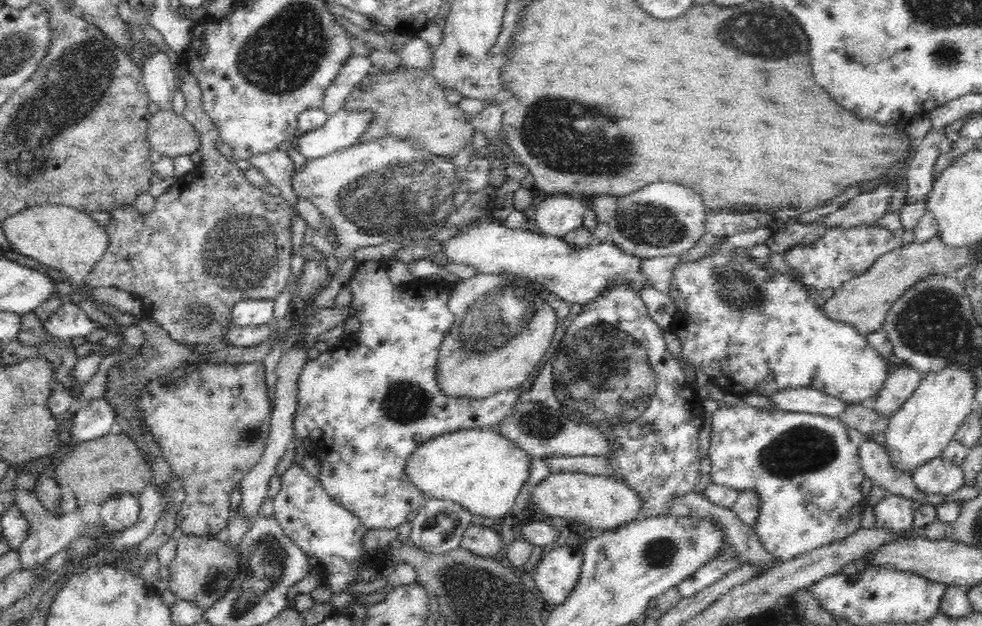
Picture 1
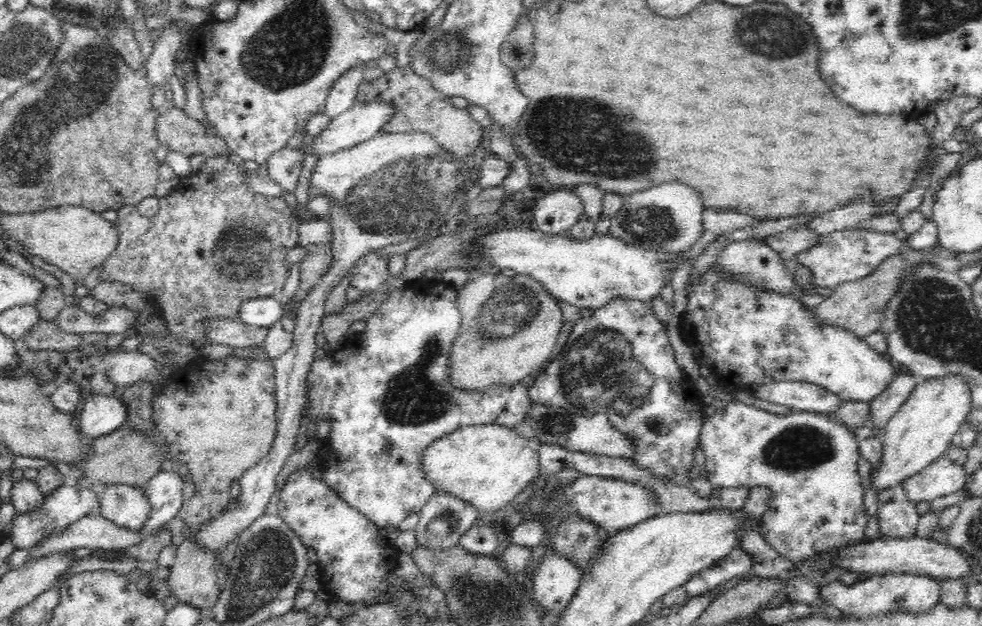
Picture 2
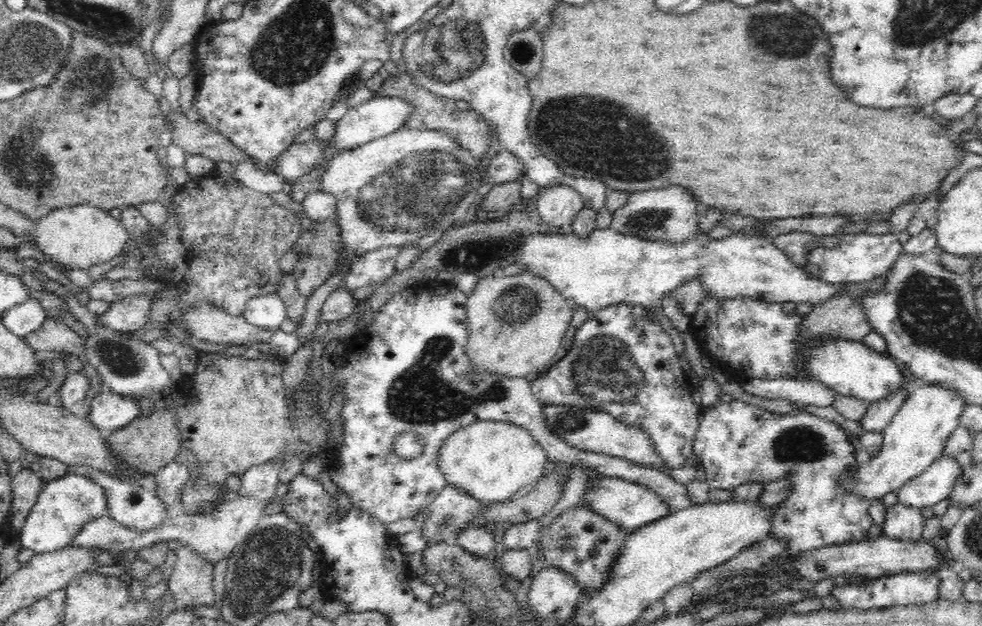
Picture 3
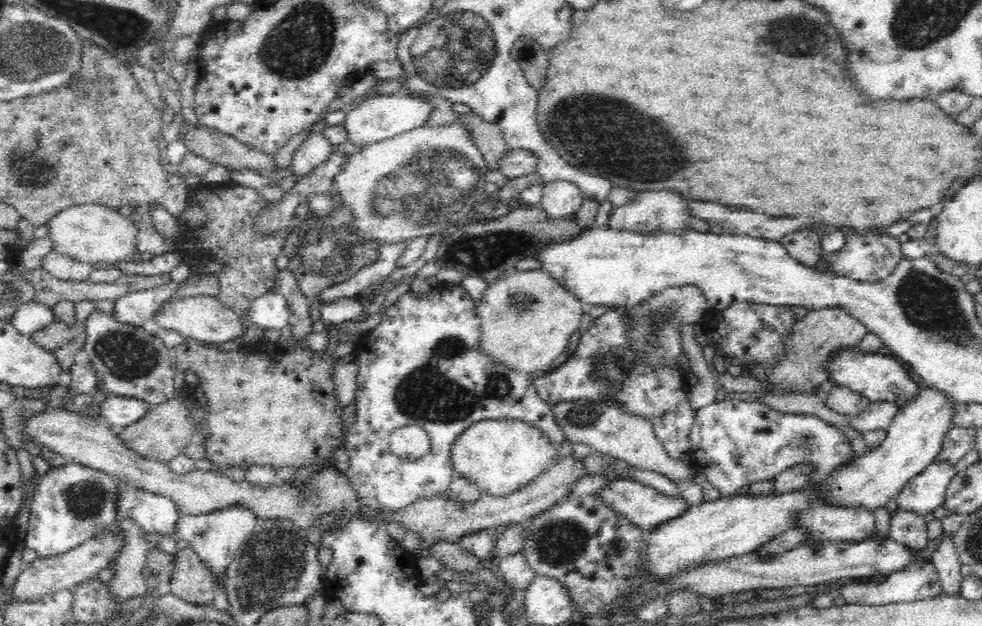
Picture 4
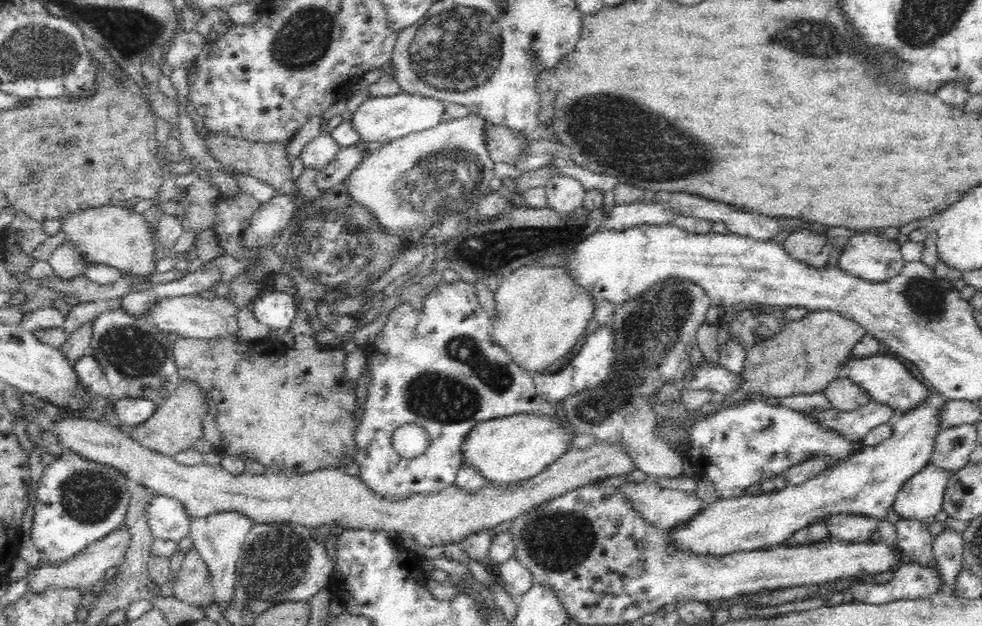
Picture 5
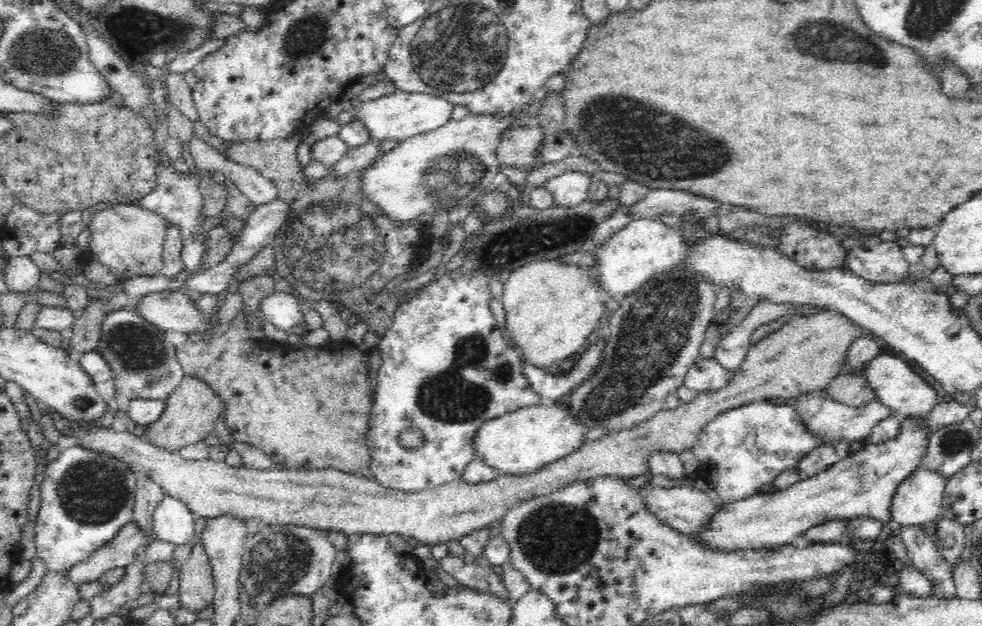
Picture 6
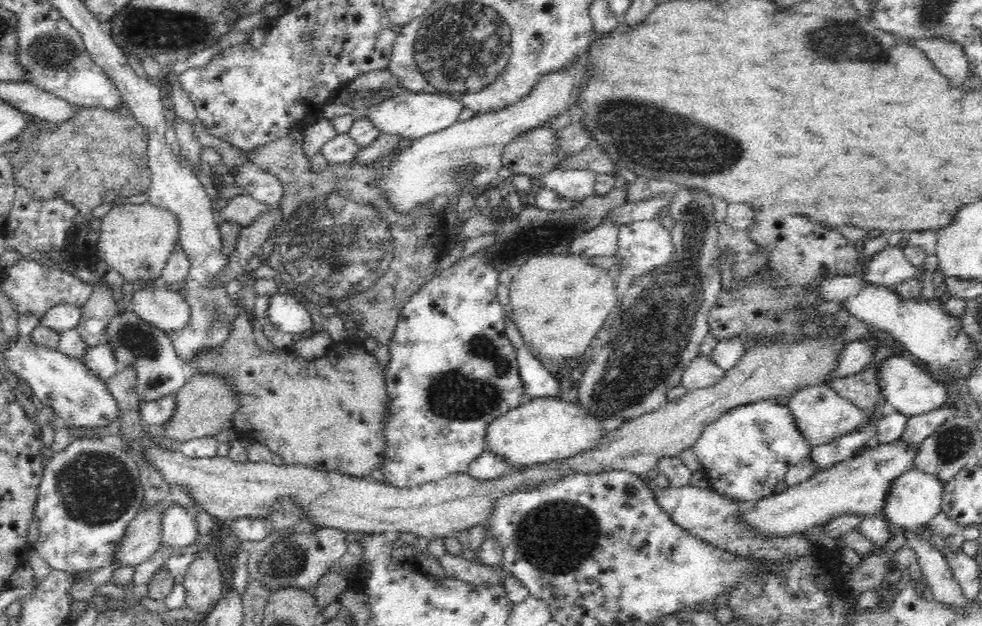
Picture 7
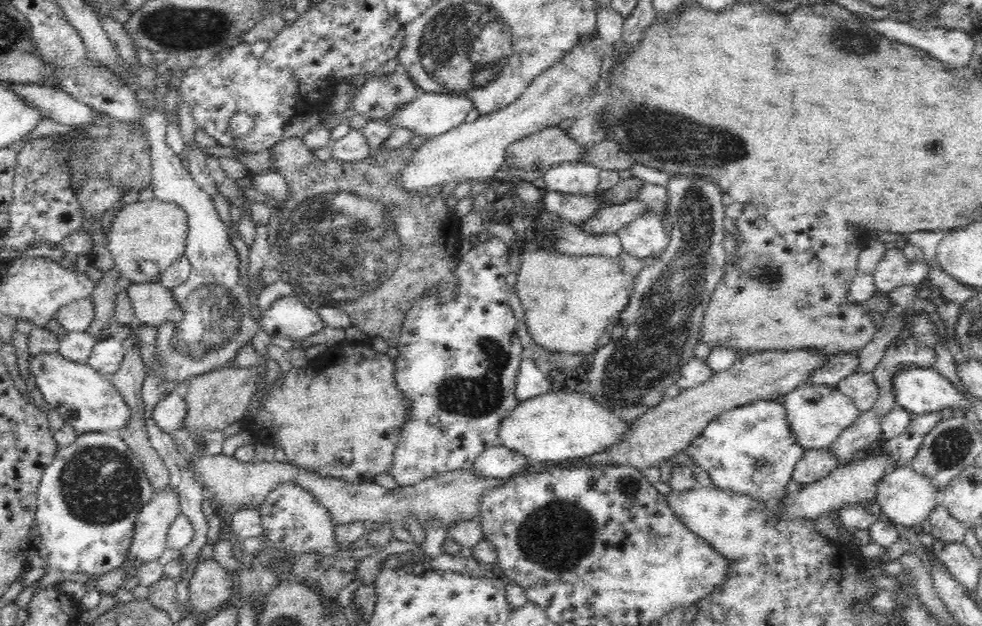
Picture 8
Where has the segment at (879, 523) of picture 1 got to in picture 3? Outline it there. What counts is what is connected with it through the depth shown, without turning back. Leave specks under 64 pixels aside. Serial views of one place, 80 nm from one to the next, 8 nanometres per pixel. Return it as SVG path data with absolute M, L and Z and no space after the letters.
M893 502L886 507L882 535L895 540L918 543L923 540L925 518L921 510Z

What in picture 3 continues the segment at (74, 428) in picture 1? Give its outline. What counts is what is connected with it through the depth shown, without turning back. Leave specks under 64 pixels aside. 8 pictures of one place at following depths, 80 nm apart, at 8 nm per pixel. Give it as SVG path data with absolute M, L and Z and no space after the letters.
M101 391L94 396L88 419L105 433L128 426L142 414L142 407L133 396L119 395L112 391Z

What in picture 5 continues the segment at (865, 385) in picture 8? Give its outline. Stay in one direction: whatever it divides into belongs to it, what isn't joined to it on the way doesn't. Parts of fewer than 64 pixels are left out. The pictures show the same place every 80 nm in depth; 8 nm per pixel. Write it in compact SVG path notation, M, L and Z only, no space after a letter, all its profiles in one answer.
M850 377L833 380L824 390L829 404L839 409L854 410L873 401L872 395Z

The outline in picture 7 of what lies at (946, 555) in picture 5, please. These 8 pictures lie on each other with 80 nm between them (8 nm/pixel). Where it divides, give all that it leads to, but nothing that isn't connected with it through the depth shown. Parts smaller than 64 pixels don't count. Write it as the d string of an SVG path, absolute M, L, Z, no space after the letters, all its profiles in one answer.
M940 511L929 523L930 530L932 530L931 544L935 546L938 551L943 552L958 552L962 549L965 542L963 536L964 528L958 521L952 520Z

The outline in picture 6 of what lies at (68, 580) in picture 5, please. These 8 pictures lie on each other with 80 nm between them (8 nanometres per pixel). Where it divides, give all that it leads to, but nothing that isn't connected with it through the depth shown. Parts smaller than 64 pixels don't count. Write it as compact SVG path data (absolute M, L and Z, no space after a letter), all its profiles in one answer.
M132 520L110 544L93 553L90 561L77 565L67 574L76 584L98 581L109 570L135 564L143 555L146 556L148 547L155 540L153 530L147 534L138 521Z

